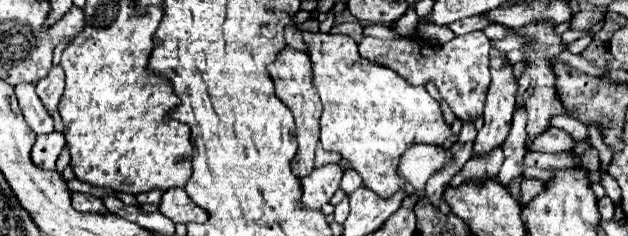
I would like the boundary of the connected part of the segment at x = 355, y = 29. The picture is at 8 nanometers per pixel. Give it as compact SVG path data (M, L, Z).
M349 22L349 24L337 24L331 28L333 34L345 34L349 38L353 38L355 42L359 42L363 38L363 26L359 22Z

